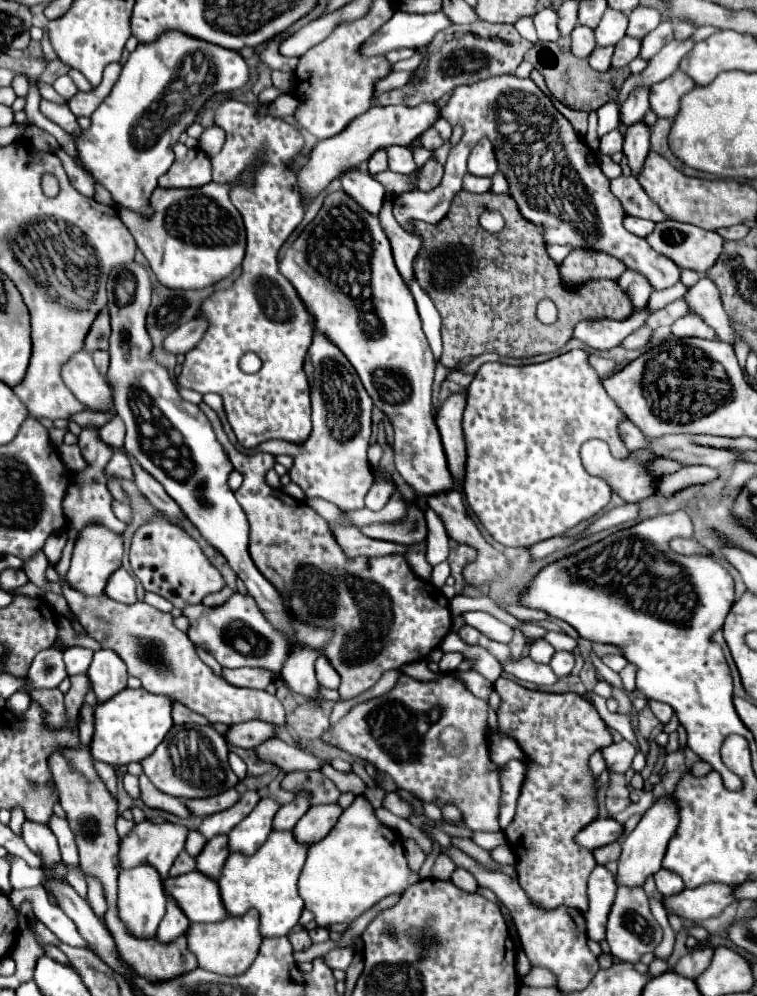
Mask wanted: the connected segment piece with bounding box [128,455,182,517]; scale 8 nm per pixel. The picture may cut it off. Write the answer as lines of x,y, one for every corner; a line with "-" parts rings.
128,455
128,459
130,459
132,471
134,471
134,483
136,483
136,487
148,497
148,501
150,501
154,507
158,507
162,513
170,515
170,517
182,517
180,507
168,497
168,493
162,489
162,485
160,485
154,477
150,477
150,473
146,473
146,471
138,465
138,461
134,461
134,457

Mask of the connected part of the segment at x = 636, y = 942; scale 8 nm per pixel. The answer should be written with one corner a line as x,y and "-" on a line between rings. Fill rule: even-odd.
626,885
618,887
616,901
608,915
606,941
610,945
610,953
620,961
628,961
628,963
638,963
642,955
652,953
662,943
662,927
652,917
648,907
648,897
642,887
626,887

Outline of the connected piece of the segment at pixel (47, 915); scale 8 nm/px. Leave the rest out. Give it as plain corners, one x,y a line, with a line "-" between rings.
34,887
34,889
22,889
22,891
12,891
10,899
14,901
16,911
20,911
22,901
32,901
34,915
52,929
54,935
58,935
64,943
68,945
78,945
78,947
88,947
86,941
82,941
80,933
76,931
76,925
62,913
62,909
54,907
48,903
46,889
44,887

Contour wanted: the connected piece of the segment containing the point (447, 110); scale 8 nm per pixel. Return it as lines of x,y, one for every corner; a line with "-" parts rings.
502,75
490,81
462,85
454,89
442,109
442,117
452,127
462,125
464,135
460,143
452,147
438,187
426,193
402,193
394,199
394,217
408,233
412,233
410,219
438,223
446,215
452,197
462,190
470,147
482,137
488,137
496,147
498,169
510,185
510,197
516,201
522,217
542,229
546,245
568,245
572,249
610,253
622,261
626,269
644,275
654,289
666,289
678,283
680,269
670,259
656,253
642,237
624,229
622,219
626,213
620,201
610,193
608,177
598,169
594,153
532,79

